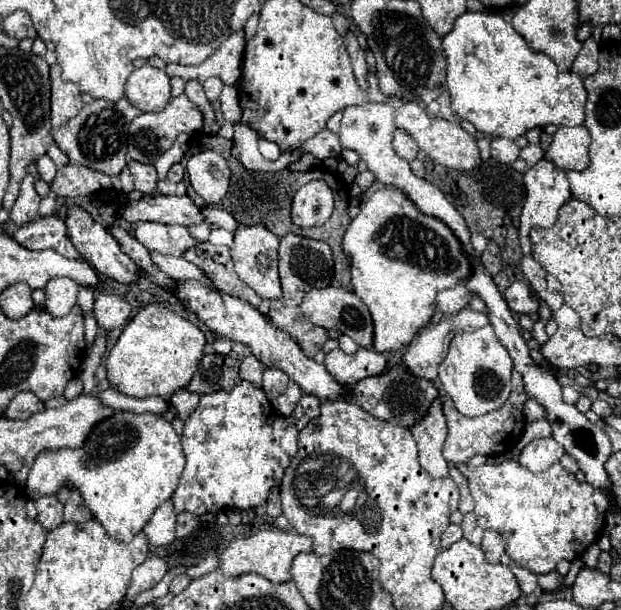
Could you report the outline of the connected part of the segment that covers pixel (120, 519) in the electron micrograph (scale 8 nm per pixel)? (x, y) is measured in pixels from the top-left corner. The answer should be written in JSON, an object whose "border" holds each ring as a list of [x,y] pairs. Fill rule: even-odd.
{"border":[[[114,412],[88,434],[80,448],[44,450],[36,456],[26,490],[30,498],[56,494],[64,484],[76,488],[108,536],[130,542],[152,512],[172,498],[186,458],[172,424],[158,414]]]}

